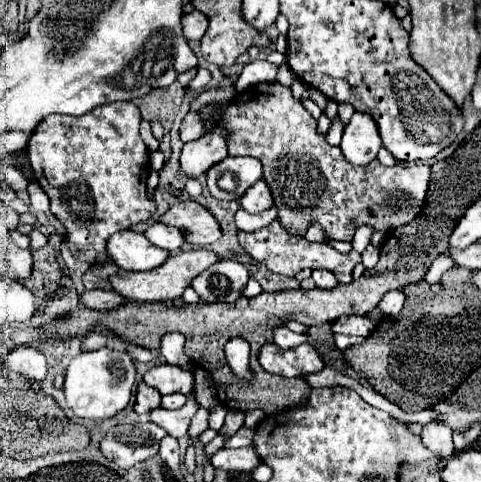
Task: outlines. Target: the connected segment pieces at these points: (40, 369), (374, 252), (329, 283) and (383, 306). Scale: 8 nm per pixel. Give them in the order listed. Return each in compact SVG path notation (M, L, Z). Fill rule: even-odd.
M15 347L7 357L5 365L11 371L17 371L29 379L45 379L47 375L47 361L45 355L35 347Z
M369 244L361 253L361 263L366 269L372 269L379 261L380 249Z
M315 269L313 273L311 273L311 277L313 277L313 281L317 283L317 287L321 287L321 289L329 289L329 287L335 287L339 281L335 279L335 275L331 273L331 271L327 271L327 269Z
M391 291L391 293L387 293L387 295L381 299L381 303L379 303L379 309L381 309L385 315L391 315L391 317L395 317L395 315L401 311L401 307L403 307L403 301L405 301L405 297L403 297L403 291Z

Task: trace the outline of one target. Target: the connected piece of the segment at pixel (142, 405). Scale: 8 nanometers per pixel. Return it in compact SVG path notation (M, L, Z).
M139 383L137 401L135 401L135 413L143 415L143 413L149 413L149 411L153 411L157 407L161 407L159 391L155 391L153 387L147 387L147 383Z

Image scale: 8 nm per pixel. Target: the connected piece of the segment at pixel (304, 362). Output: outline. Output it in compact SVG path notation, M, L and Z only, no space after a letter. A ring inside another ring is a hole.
M267 343L259 351L259 363L265 371L281 375L281 377L309 375L325 367L317 351L307 343L287 351L277 347L275 343Z

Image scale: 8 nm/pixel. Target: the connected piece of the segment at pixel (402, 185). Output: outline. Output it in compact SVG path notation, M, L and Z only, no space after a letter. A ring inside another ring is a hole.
M261 83L239 93L237 101L227 107L219 125L225 125L233 131L229 137L229 155L249 155L263 163L263 179L267 177L267 185L271 187L275 205L279 209L279 219L287 231L295 235L305 235L307 225L317 221L323 225L327 237L351 241L355 229L363 223L375 227L375 231L391 231L399 225L407 225L421 211L429 183L429 165L385 167L379 163L379 159L373 159L367 167L355 167L353 163L347 163L341 149L329 145L327 135L317 131L317 119L313 119L303 109L301 101L291 95L291 89L283 87L281 83Z

